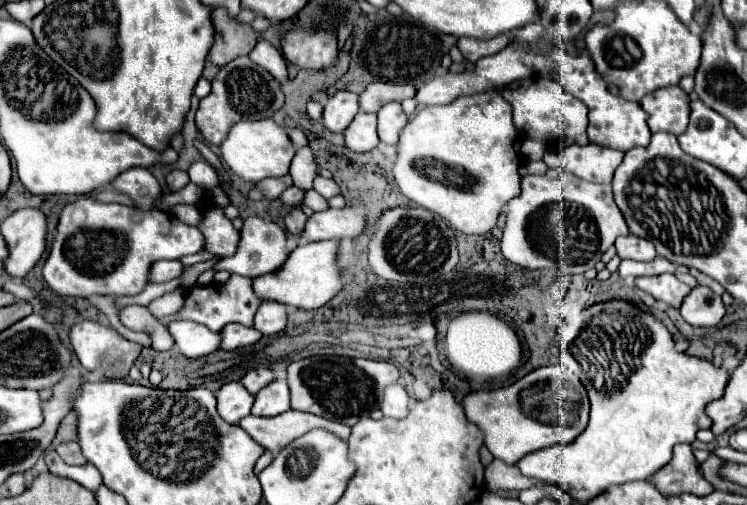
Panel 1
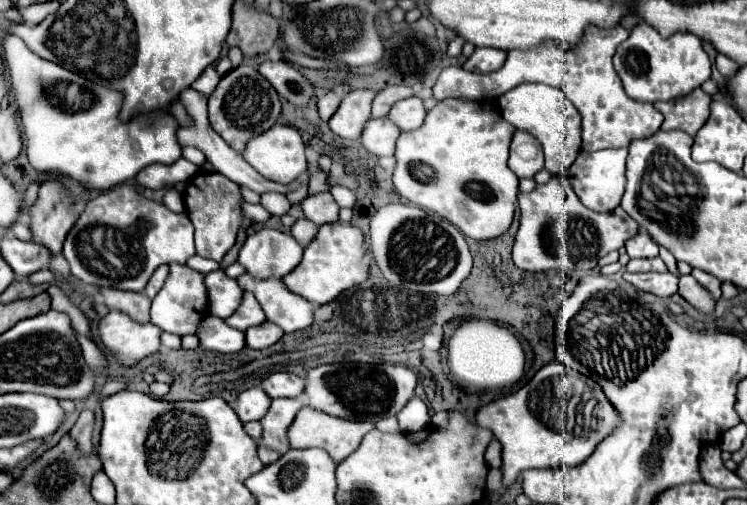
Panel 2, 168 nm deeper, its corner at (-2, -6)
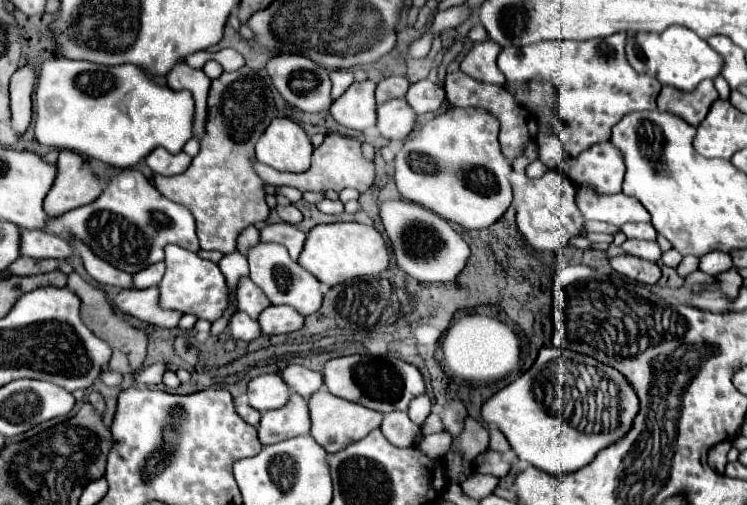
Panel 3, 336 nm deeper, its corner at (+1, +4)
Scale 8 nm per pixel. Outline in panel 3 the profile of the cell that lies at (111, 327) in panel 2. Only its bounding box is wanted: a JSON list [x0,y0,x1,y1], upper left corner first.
[112,287,182,329]

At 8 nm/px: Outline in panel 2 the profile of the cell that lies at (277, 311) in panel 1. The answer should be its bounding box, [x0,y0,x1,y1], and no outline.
[237,275,315,333]

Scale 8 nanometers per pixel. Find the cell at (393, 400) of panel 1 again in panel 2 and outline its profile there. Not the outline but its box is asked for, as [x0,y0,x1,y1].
[397,397,431,431]

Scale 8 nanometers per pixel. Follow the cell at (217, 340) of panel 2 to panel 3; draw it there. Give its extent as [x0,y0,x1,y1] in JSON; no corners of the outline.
[226,311,260,341]

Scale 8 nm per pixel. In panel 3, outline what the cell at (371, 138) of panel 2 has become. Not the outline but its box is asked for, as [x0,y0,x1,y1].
[376,99,416,141]

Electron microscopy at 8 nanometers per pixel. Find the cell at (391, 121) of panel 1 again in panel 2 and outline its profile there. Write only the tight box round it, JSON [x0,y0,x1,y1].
[389,95,427,131]

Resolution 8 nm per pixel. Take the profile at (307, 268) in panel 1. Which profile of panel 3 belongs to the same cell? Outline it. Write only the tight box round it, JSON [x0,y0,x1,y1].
[298,223,390,287]

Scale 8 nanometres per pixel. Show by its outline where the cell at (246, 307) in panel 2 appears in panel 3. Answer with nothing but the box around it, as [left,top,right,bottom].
[236,277,270,319]

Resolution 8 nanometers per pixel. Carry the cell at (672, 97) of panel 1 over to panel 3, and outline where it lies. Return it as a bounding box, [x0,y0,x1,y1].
[658,79,718,127]

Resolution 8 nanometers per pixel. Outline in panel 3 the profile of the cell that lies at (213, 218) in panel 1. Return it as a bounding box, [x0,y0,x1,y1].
[154,65,274,255]

